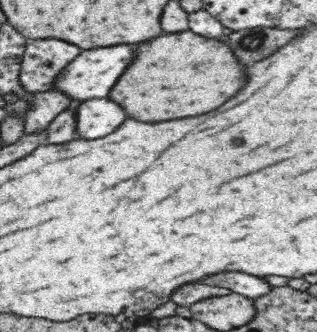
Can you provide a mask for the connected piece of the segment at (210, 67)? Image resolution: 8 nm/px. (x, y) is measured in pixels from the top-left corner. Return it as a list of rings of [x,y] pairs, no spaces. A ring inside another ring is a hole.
[[[180,31],[180,33],[168,33],[160,35],[148,43],[140,43],[134,49],[134,63],[128,65],[124,77],[118,81],[114,91],[110,93],[110,101],[120,105],[126,111],[128,119],[136,121],[168,121],[174,117],[190,117],[208,113],[216,107],[220,107],[224,101],[228,101],[242,85],[246,77],[242,73],[242,67],[234,59],[229,46],[222,44],[218,39],[208,39],[196,35],[193,31]]]

